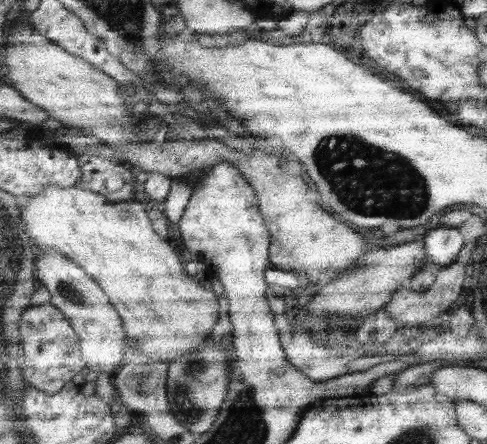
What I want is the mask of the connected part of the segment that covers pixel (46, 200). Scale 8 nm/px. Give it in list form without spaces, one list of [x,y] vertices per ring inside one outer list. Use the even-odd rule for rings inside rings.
[[[51,186],[47,192],[19,200],[23,210],[23,222],[27,224],[27,232],[43,250],[55,248],[63,252],[67,258],[75,260],[81,268],[85,268],[99,286],[111,296],[115,308],[123,316],[123,328],[129,342],[137,342],[141,354],[153,360],[175,360],[177,356],[187,356],[189,352],[201,348],[213,332],[213,324],[219,320],[219,294],[215,290],[207,290],[197,284],[195,278],[187,276],[185,266],[181,268],[181,258],[177,250],[167,242],[167,238],[159,236],[151,214],[141,202],[113,202],[107,196],[99,196],[97,192],[87,192],[87,188],[57,188]]]

